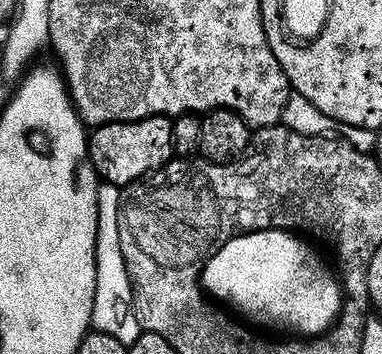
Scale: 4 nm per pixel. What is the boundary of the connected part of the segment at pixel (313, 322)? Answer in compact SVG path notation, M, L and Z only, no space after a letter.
M283 228L235 236L205 262L200 276L203 291L213 301L229 309L237 308L242 315L260 324L285 328L288 331L285 333L300 338L319 336L328 331L340 315L342 285L337 273L331 267L328 269L307 244L309 241L299 238L304 239Z

